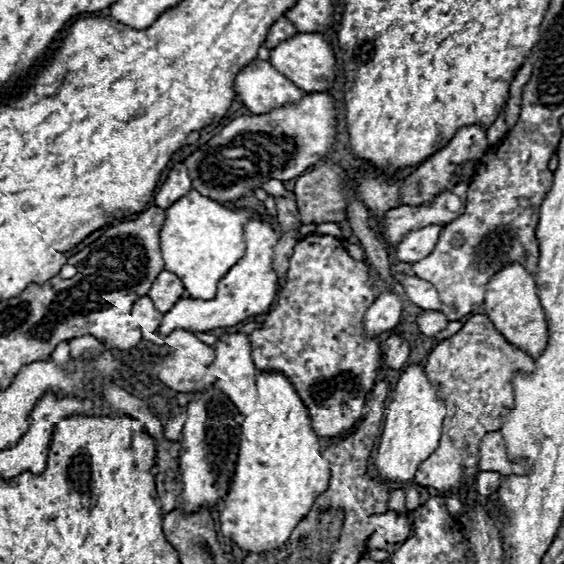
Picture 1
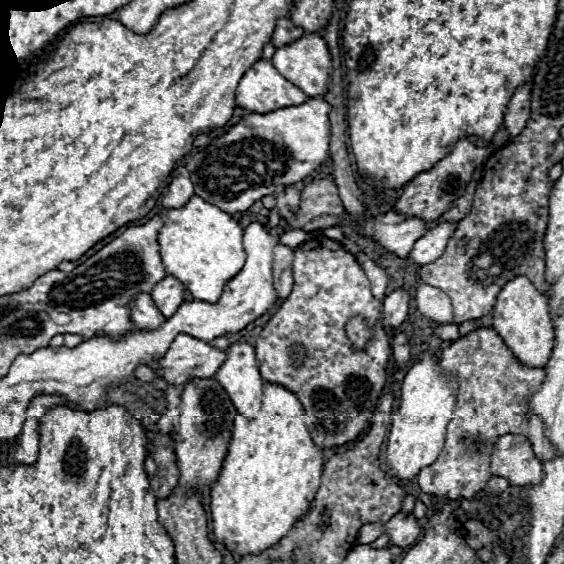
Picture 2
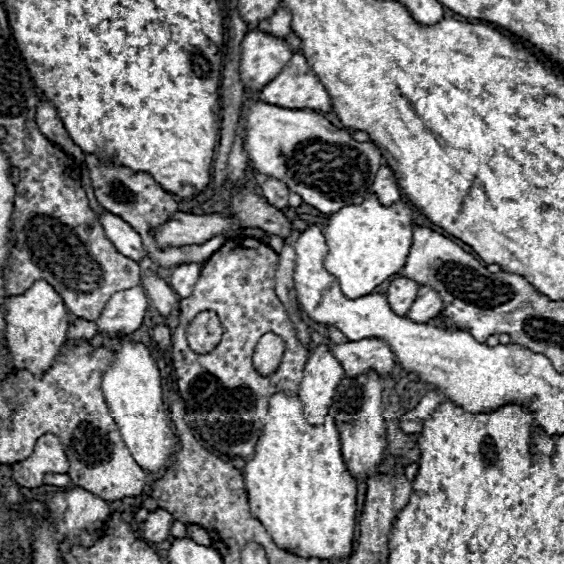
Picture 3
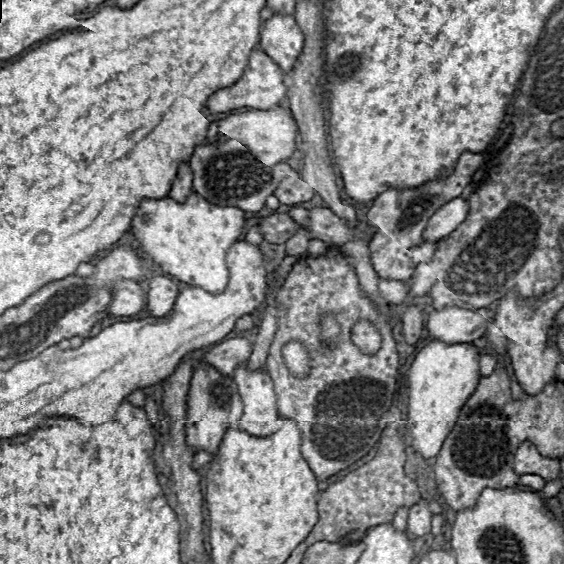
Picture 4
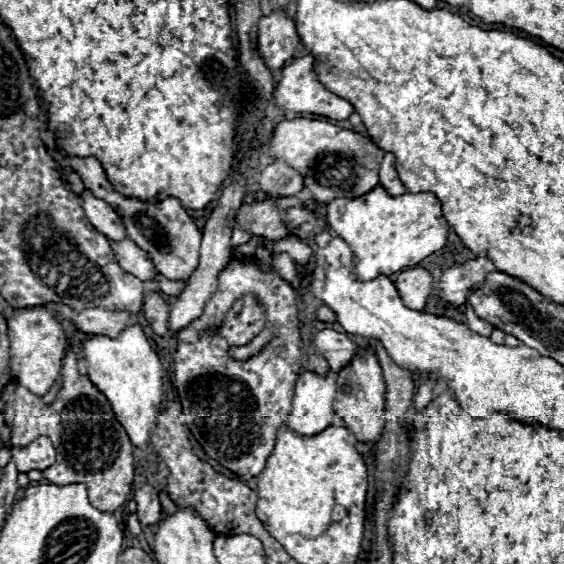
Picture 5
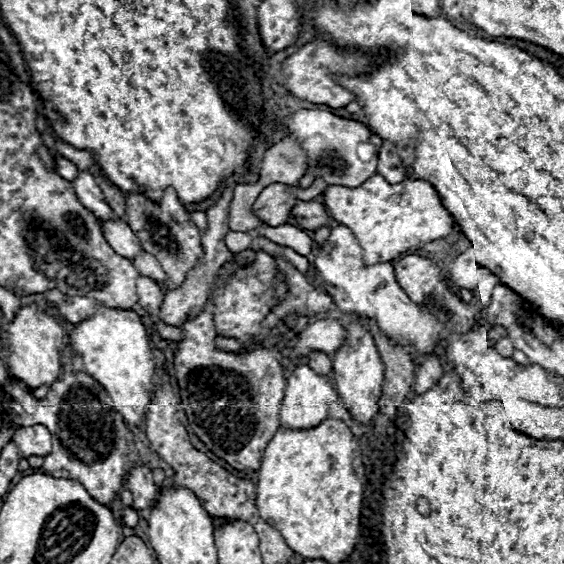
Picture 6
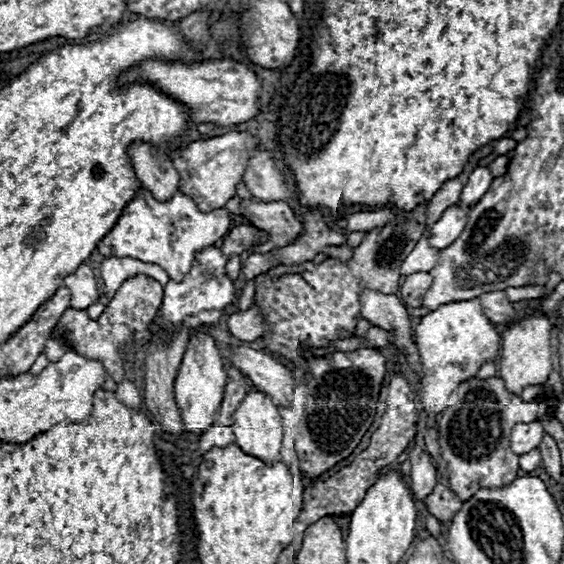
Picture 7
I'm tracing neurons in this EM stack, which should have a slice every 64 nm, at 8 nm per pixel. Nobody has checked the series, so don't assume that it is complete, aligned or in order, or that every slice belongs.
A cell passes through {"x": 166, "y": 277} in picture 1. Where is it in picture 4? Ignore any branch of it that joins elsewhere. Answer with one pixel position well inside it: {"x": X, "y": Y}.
{"x": 161, "y": 291}

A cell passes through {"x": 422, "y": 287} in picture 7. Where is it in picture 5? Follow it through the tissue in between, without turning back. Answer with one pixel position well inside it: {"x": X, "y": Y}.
{"x": 153, "y": 308}

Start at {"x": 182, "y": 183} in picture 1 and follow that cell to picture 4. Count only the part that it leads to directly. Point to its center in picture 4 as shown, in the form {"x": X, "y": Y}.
{"x": 182, "y": 188}

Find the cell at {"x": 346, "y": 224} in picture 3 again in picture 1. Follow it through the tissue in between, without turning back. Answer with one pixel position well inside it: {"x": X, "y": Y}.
{"x": 200, "y": 240}

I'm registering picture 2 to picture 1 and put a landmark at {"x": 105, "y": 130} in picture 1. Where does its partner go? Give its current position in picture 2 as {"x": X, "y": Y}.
{"x": 111, "y": 136}

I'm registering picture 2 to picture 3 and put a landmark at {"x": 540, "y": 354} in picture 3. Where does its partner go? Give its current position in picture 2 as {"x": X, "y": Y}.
{"x": 23, "y": 354}

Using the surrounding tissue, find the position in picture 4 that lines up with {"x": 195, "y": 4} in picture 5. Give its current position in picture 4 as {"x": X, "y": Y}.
{"x": 361, "y": 0}

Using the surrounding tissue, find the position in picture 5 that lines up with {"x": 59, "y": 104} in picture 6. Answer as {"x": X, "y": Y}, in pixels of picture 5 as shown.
{"x": 62, "y": 115}

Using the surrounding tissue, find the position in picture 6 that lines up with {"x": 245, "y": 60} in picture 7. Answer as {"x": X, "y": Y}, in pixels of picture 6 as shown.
{"x": 313, "y": 37}

